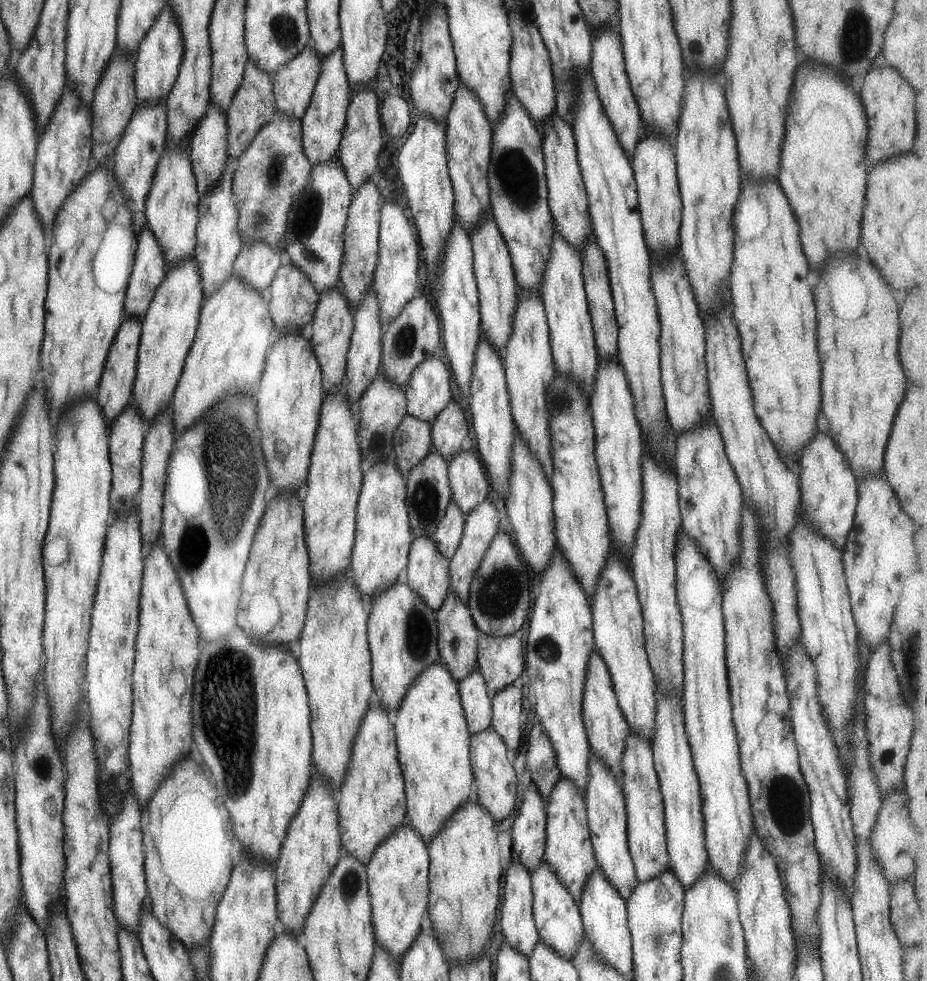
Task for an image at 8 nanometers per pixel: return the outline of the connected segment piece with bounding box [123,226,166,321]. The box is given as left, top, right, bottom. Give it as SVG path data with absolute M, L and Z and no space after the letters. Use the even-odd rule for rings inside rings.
M145 226L139 230L136 238L133 266L123 300L124 316L135 316L142 320L165 271L163 252L151 230Z

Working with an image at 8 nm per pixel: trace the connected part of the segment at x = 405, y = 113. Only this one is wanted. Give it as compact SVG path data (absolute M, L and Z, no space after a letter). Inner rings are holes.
M385 96L379 108L379 116L387 138L399 138L411 124L409 106L398 96Z

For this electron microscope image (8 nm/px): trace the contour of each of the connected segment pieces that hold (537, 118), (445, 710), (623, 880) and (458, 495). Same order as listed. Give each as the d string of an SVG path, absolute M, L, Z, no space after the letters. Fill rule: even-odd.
M517 10L509 14L509 28L511 28L511 60L509 60L509 80L511 90L527 110L531 120L537 124L537 132L543 138L543 122L551 116L555 107L555 89L553 88L553 75L551 74L551 61L537 26L525 22Z
M433 662L421 670L393 712L392 721L403 775L406 821L421 840L428 842L449 816L474 795L468 755L470 734L457 683L441 663Z
M589 753L587 760L587 786L585 786L584 803L586 808L589 841L591 841L593 856L603 876L613 884L617 894L626 901L633 888L638 883L634 873L633 861L627 848L626 812L622 785L615 780L609 768Z
M472 450L459 451L447 466L451 500L467 516L489 494L485 466Z

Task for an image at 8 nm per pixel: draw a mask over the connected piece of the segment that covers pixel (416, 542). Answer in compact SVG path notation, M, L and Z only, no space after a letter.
M417 536L409 545L408 561L406 564L407 586L417 592L431 610L439 610L439 606L443 604L447 592L449 592L449 571L448 562L437 552L435 544L430 538L425 536Z

